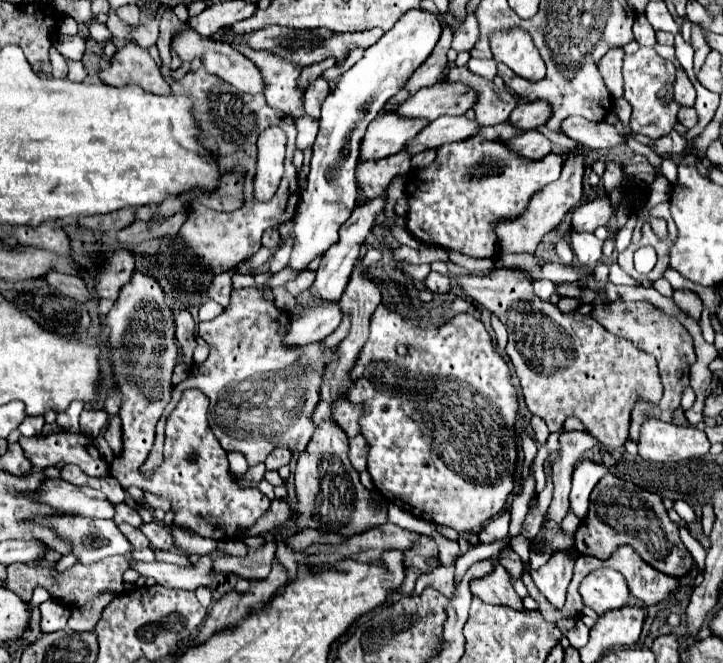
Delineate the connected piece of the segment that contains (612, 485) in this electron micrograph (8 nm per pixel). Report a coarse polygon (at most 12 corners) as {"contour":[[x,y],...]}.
{"contour":[[614,475],[590,495],[574,535],[582,555],[630,545],[688,575],[694,559],[662,497]]}

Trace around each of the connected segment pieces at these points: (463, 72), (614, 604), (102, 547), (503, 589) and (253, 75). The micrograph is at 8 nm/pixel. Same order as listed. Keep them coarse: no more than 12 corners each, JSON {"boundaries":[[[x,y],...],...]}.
{"boundaries":[[[454,67],[450,81],[462,81],[480,93],[474,105],[480,125],[508,121],[518,99],[494,81]],[[614,569],[582,579],[578,593],[586,607],[604,615],[624,607],[630,591]],[[80,515],[44,517],[74,543],[80,563],[128,555],[114,521]],[[502,565],[474,579],[470,591],[490,605],[524,611]],[[188,23],[172,41],[182,63],[244,93],[264,91],[262,73],[230,45],[212,43]]]}

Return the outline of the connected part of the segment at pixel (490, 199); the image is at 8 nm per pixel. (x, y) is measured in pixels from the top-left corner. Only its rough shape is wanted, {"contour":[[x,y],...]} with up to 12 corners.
{"contour":[[482,135],[406,177],[406,229],[476,259],[562,157],[520,159]]}

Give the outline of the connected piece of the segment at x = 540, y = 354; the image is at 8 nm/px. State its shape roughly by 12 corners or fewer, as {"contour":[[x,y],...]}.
{"contour":[[518,269],[458,285],[508,329],[526,407],[606,447],[656,359],[536,297]]}

